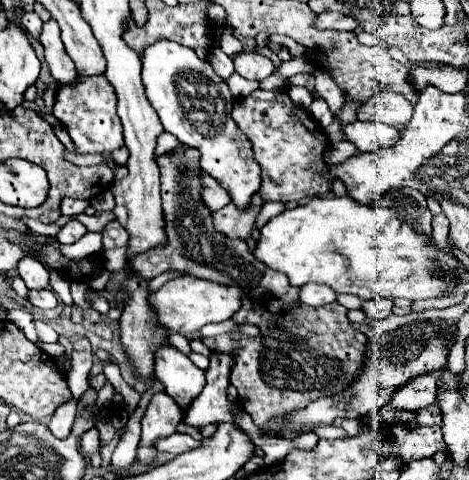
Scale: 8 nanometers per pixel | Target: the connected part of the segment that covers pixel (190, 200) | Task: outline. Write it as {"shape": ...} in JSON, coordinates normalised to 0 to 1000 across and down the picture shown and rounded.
{"shape":[[[401,304],[371,308],[371,321],[350,321],[337,329],[337,346],[345,358],[345,433],[354,450],[354,488],[358,508],[350,517],[328,517],[277,542],[286,567],[303,571],[303,579],[333,579],[354,563],[388,563],[405,575],[452,583],[482,596],[512,596],[520,604],[537,596],[567,600],[584,621],[610,629],[610,638],[631,638],[635,600],[618,596],[610,571],[593,571],[576,563],[563,546],[550,546],[533,525],[520,500],[490,500],[456,479],[452,442],[431,425],[426,413],[426,375],[422,363],[422,313]]]}

